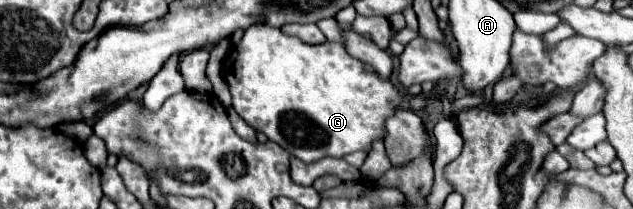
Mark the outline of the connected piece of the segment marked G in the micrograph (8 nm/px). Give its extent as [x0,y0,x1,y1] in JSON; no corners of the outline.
[224,23,400,163]

